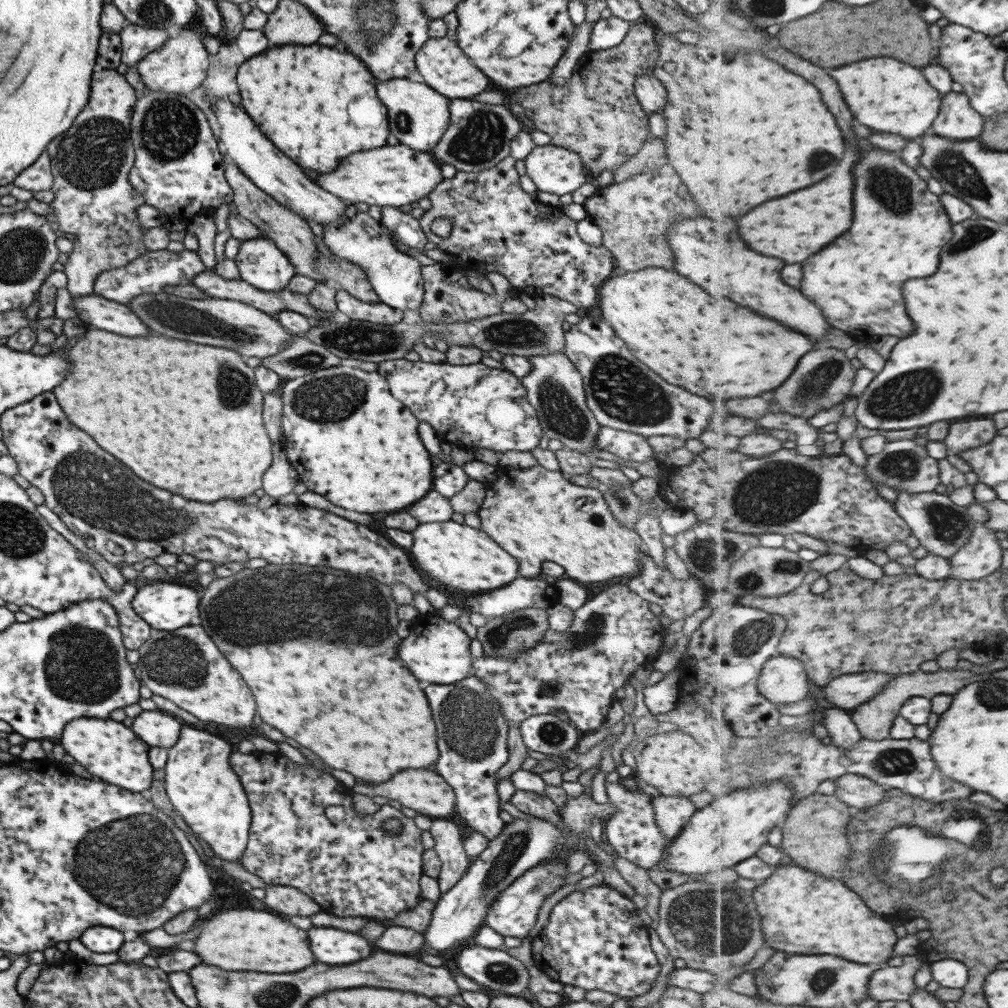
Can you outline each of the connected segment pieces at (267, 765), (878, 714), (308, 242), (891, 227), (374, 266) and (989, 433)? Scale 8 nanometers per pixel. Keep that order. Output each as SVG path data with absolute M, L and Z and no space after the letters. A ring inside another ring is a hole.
M233 752L231 768L239 776L250 808L247 842L238 860L247 872L259 876L267 885L292 886L312 898L323 912L331 912L341 918L361 916L381 922L397 916L400 912L411 910L423 899L419 888L422 875L421 855L424 851L419 839L422 830L415 827L413 818L405 816L399 808L384 805L373 814L358 816L352 809L351 790L344 784L311 766L295 764L279 752ZM328 806L343 807L346 816L337 822L331 822L325 816L325 808ZM388 818L399 820L401 833L391 836L383 833L381 825Z
M939 670L933 673L917 671L915 673L897 675L896 679L891 679L875 698L867 701L865 704L859 705L853 711L850 711L852 719L859 727L863 739L869 740L885 740L891 739L891 729L893 728L895 719L900 715L900 708L913 697L933 698L938 694L957 694L963 686L979 680L981 678L989 678L993 673L987 675L979 675L973 673L973 670Z
M222 153L224 164L224 178L232 191L232 201L239 216L245 217L251 224L259 228L260 236L271 241L292 264L297 275L308 276L319 283L324 283L322 274L316 269L315 236L301 217L291 209L285 208L265 191L256 188L244 174L231 162L226 154Z
M774 40L769 42L769 46L765 46L765 54L771 60L783 64L785 68L791 68L791 72L799 72L799 76L811 80L823 92L823 100L827 100L827 106L831 108L831 112L835 112L839 126L843 128L843 134L847 136L847 140L859 140L859 144L861 144L859 148L869 150L867 156L859 162L859 168L855 168L855 176L859 180L859 184L855 188L855 224L853 224L851 232L845 232L839 240L829 244L819 256L811 256L811 260L807 260L805 280L803 280L801 292L809 300L815 300L815 304L819 304L819 308L823 308L827 320L831 320L829 324L835 328L841 328L849 334L907 338L913 334L915 324L909 318L905 302L903 302L903 282L907 282L911 278L933 276L941 264L939 256L941 256L943 246L953 238L951 220L945 212L940 195L931 192L928 180L922 180L915 174L915 170L911 166L907 166L907 163L898 154L895 156L889 152L873 150L875 146L871 146L867 140L861 140L855 136L855 132L851 130L853 114L851 114L849 106L845 104L843 94L841 94L835 78L831 78L819 66L813 66L811 62L799 58L797 54L787 52Z
M348 204L343 209L338 223L329 223L322 228L322 241L330 254L342 258L345 262L356 264L364 270L367 282L381 303L397 310L415 310L422 301L424 293L419 262L397 248L384 232L379 222L369 217L366 212Z
M971 420L971 422L957 422L951 426L947 438L948 446L946 458L963 472L973 471L973 467L960 454L972 448L979 448L989 444L998 433L993 420Z

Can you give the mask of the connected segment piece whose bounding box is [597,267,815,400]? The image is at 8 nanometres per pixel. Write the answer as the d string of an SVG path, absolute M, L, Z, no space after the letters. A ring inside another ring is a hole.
M647 267L610 279L608 277L598 289L598 302L603 320L615 330L637 360L649 366L665 382L707 400L753 398L767 390L779 388L795 372L799 364L797 360L801 360L815 344L807 334L777 320L759 316L751 308L735 304L729 298L711 298L687 278L663 268ZM765 346L767 356L771 354L775 360L787 362L765 362Z

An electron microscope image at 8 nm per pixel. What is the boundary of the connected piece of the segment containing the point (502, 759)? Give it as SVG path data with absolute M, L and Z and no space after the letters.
M473 674L453 684L429 684L427 688L423 688L423 692L433 712L433 722L437 730L439 756L435 760L435 772L452 788L455 800L454 810L457 814L464 818L471 830L480 832L489 842L501 832L504 825L498 817L499 798L495 789L496 772L508 759L506 743L508 726L505 717L496 700L488 693L486 684Z

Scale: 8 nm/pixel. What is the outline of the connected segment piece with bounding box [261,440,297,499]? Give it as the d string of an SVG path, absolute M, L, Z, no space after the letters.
M277 440L277 444L271 447L272 461L263 474L263 484L261 484L264 494L275 499L291 493L293 486L297 484L297 474L289 466L284 448L281 448L282 445L279 442L281 440Z

